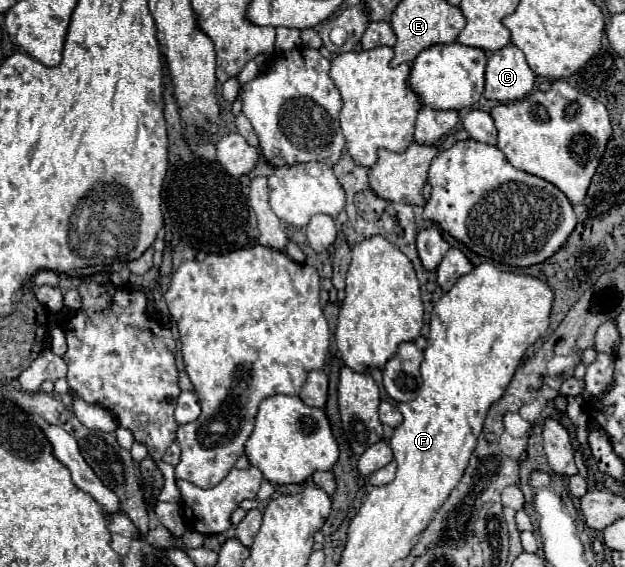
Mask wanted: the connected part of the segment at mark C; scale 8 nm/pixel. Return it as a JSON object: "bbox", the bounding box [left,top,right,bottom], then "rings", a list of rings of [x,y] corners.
{"bbox":[483,43,537,103],"rings":[[[509,43],[491,53],[485,71],[483,95],[499,103],[517,101],[535,89],[535,81],[537,75],[527,65],[523,51]]]}

